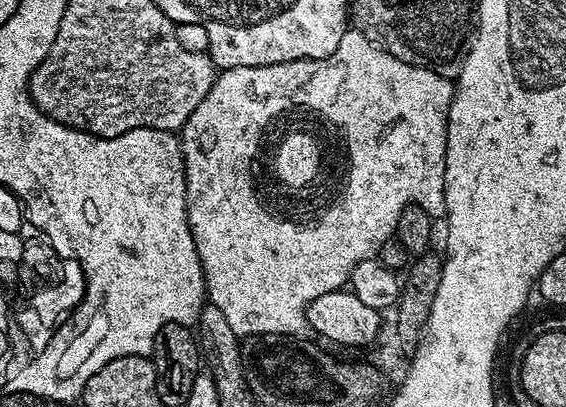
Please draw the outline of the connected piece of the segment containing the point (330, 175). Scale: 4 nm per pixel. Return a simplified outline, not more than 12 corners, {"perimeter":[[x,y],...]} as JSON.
{"perimeter":[[355,27],[179,131],[208,304],[292,338],[437,191],[454,82]]}

